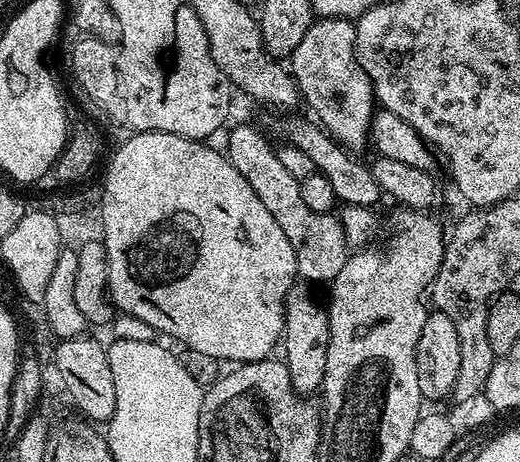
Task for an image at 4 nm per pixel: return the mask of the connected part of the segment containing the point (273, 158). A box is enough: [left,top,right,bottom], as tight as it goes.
[225,123,348,285]

